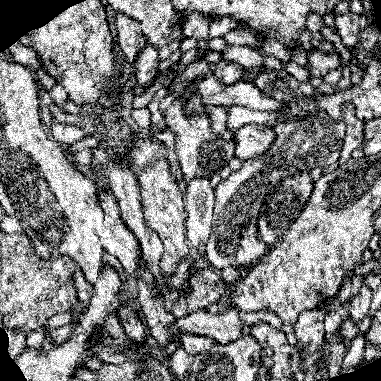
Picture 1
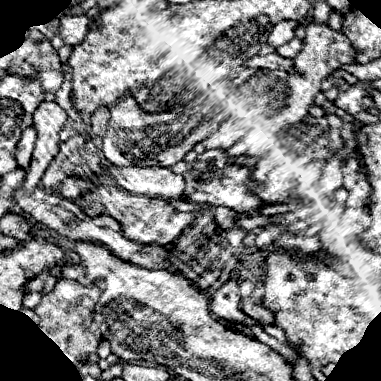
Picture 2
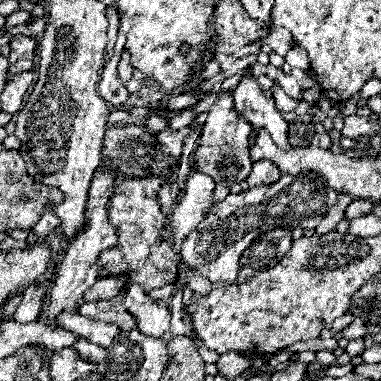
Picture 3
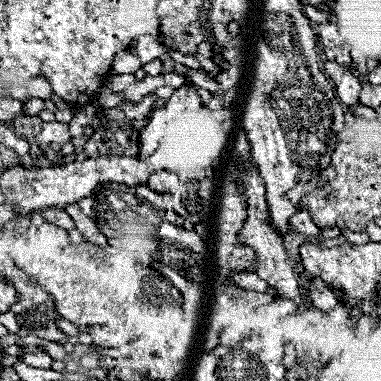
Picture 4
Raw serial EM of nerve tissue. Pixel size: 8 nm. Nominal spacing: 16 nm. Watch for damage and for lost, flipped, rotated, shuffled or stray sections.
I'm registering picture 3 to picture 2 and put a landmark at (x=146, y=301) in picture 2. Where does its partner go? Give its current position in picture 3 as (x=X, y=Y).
(x=71, y=147)

